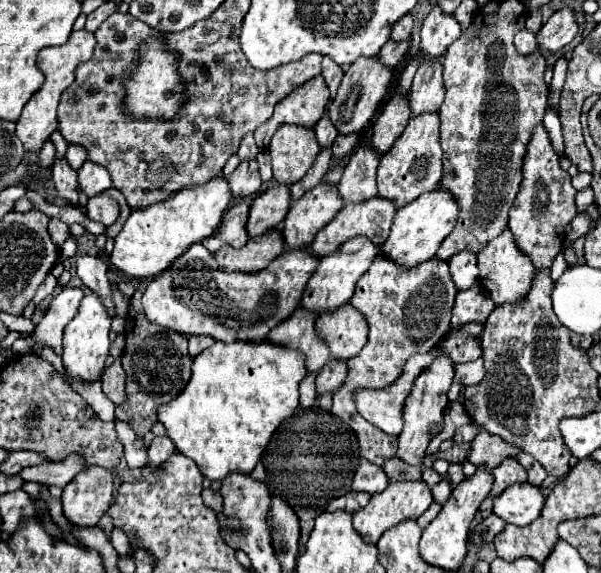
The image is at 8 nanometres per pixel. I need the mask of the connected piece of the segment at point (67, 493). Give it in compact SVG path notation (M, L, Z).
M87 466L63 488L63 514L71 524L95 526L111 502L113 476L101 466Z

